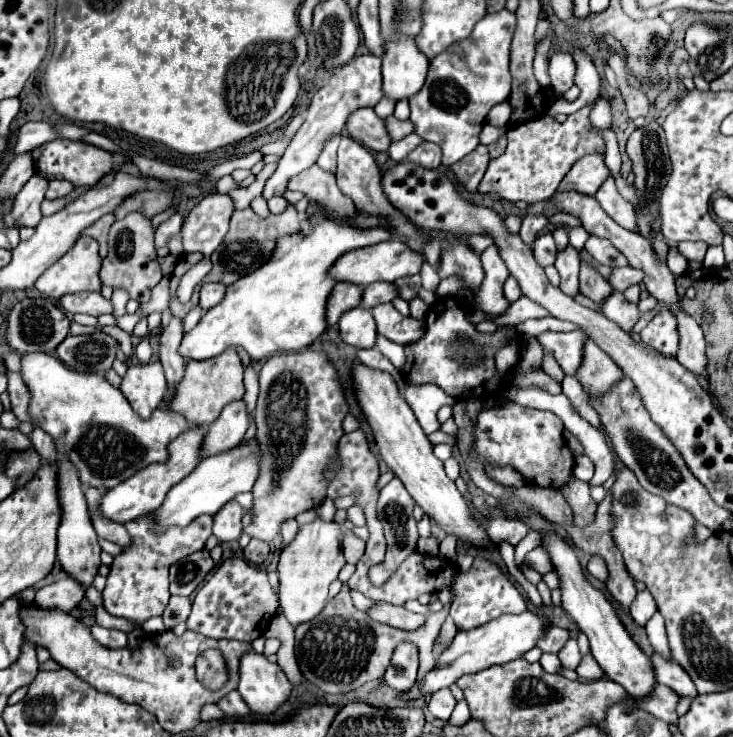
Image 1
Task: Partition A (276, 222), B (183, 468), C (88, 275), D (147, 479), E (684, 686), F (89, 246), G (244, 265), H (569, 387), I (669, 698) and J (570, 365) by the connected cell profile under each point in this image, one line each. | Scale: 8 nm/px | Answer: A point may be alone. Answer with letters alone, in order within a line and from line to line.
A G
B D
C F
E
H
I
J

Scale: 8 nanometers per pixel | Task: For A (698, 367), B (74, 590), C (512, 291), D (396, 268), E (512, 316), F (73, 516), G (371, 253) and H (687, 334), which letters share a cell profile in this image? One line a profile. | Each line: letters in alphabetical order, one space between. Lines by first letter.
A H
B
C
D G
E
F

